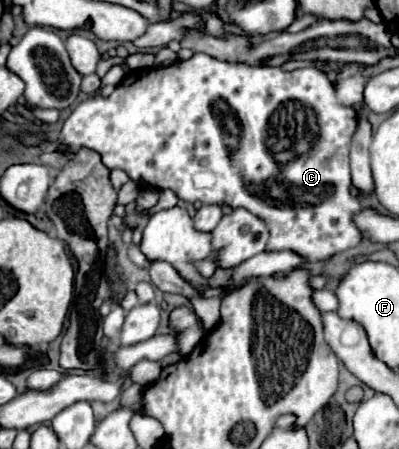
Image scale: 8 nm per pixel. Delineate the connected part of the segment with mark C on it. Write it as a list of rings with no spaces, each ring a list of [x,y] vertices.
[[[194,53],[188,61],[176,61],[170,67],[152,67],[152,69],[142,69],[142,71],[132,71],[128,73],[122,81],[134,81],[134,83],[120,83],[114,93],[110,97],[90,97],[86,101],[82,101],[72,115],[66,119],[64,127],[62,127],[62,135],[60,141],[62,145],[68,145],[70,151],[68,153],[60,153],[60,151],[46,151],[40,155],[40,161],[48,167],[54,169],[62,169],[68,159],[70,153],[78,147],[90,147],[94,151],[98,151],[102,155],[102,161],[108,169],[122,169],[124,173],[130,175],[132,181],[142,181],[144,187],[152,187],[152,189],[172,189],[182,201],[194,203],[194,201],[202,201],[206,203],[214,203],[214,205],[226,205],[230,209],[236,207],[244,207],[248,211],[252,211],[258,219],[262,219],[268,225],[270,231],[270,239],[266,245],[266,251],[294,251],[298,253],[304,261],[314,263],[314,261],[324,261],[336,253],[342,253],[346,249],[356,247],[364,237],[362,233],[356,229],[356,225],[352,223],[352,215],[358,213],[362,209],[360,199],[354,197],[350,193],[350,167],[348,167],[348,151],[350,151],[350,143],[352,143],[352,135],[356,131],[358,125],[358,117],[352,109],[346,109],[342,105],[338,105],[336,95],[334,95],[334,85],[332,81],[326,77],[326,73],[322,73],[320,69],[294,69],[294,71],[282,71],[280,67],[250,67],[250,65],[234,65],[234,63],[226,63],[226,61],[218,61],[212,59],[204,53]]]

